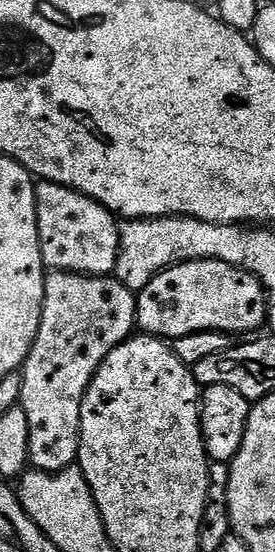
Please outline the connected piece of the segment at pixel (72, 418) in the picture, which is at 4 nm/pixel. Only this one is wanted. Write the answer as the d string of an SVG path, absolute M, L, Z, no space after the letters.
M57 270L48 273L43 279L43 315L41 316L41 324L37 332L37 340L33 344L33 348L29 352L26 362L21 367L23 376L23 387L21 388L21 396L19 401L25 412L25 416L29 416L29 452L31 453L30 465L36 470L48 470L50 474L56 474L58 470L66 470L68 466L76 465L79 457L79 429L81 428L81 406L85 400L85 394L93 380L97 368L101 368L101 364L105 360L105 356L109 356L109 352L113 352L113 348L117 348L125 339L132 337L133 331L136 329L135 307L137 305L136 291L125 288L125 284L121 284L119 279L114 276L104 276L102 278L94 278L91 274L70 274L64 270Z

